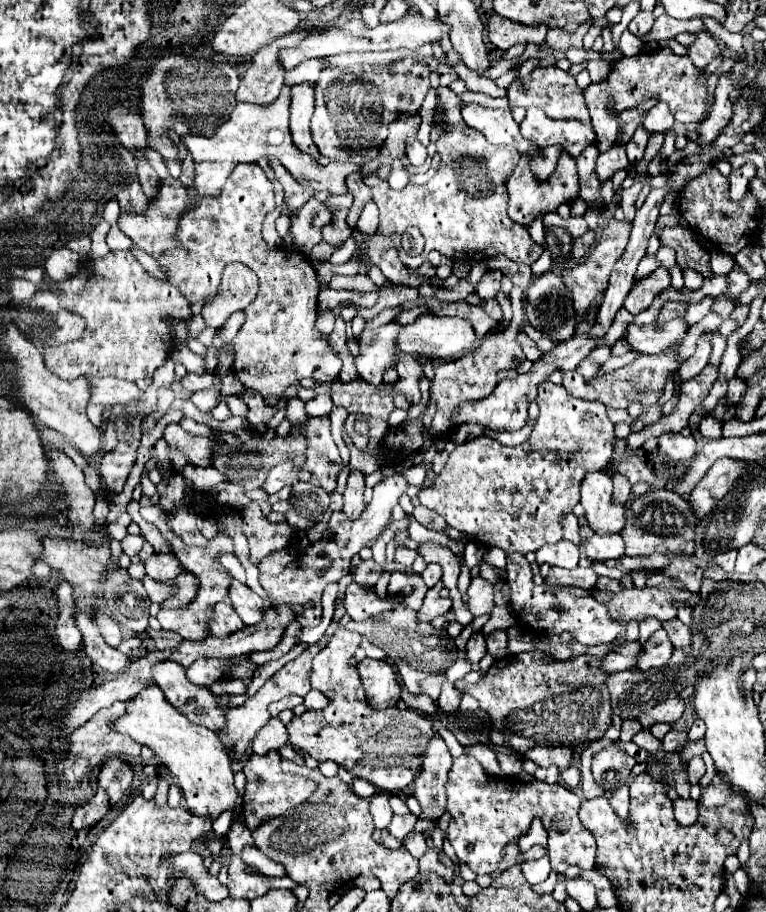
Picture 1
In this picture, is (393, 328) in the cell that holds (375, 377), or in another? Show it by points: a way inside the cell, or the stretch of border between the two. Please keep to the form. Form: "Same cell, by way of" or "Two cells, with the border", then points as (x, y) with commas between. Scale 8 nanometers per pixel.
Same cell, by way of (382, 353)

